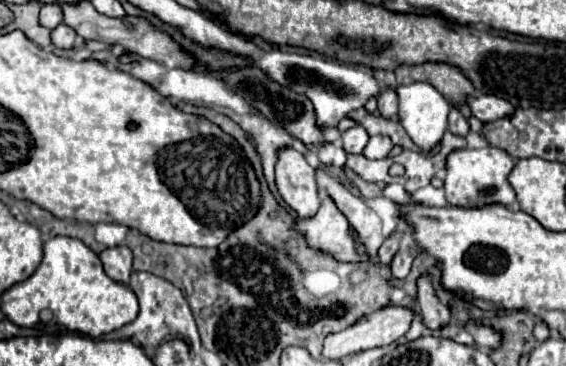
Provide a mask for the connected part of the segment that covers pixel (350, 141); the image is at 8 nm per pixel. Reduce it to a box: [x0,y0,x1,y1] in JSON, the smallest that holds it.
[343,126,369,154]

